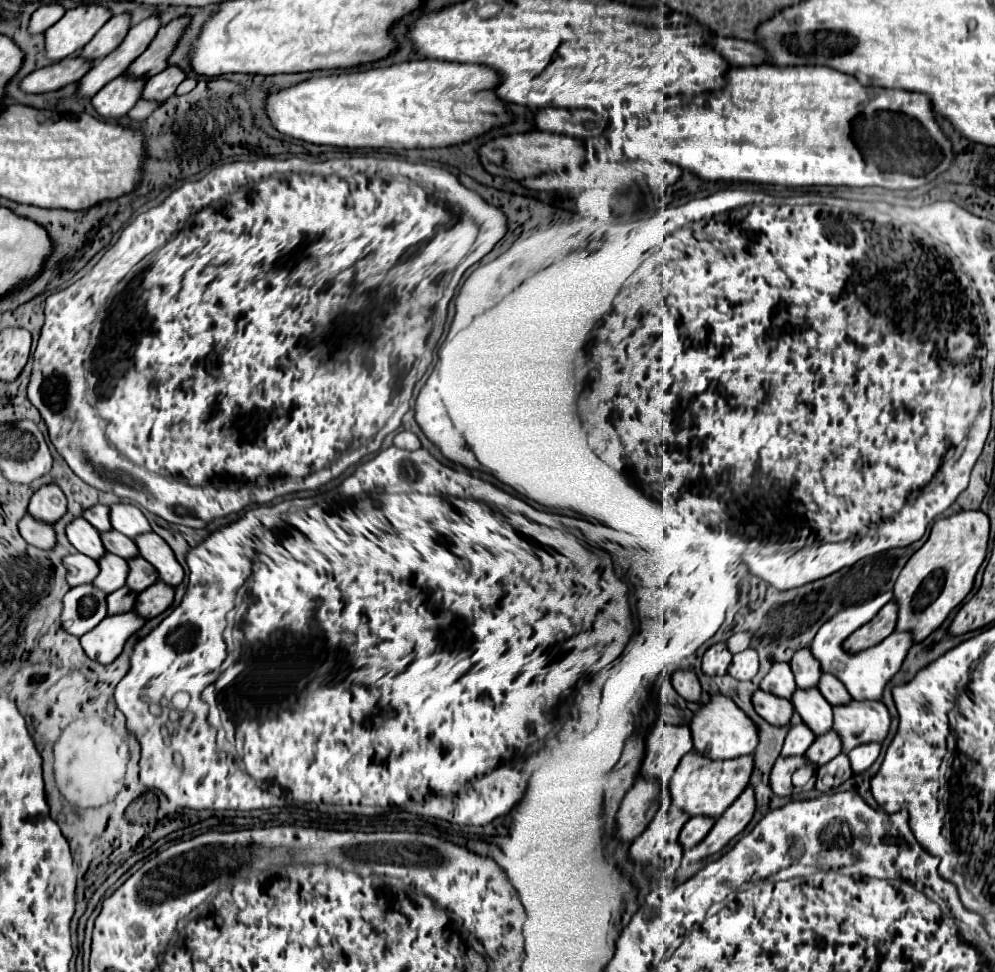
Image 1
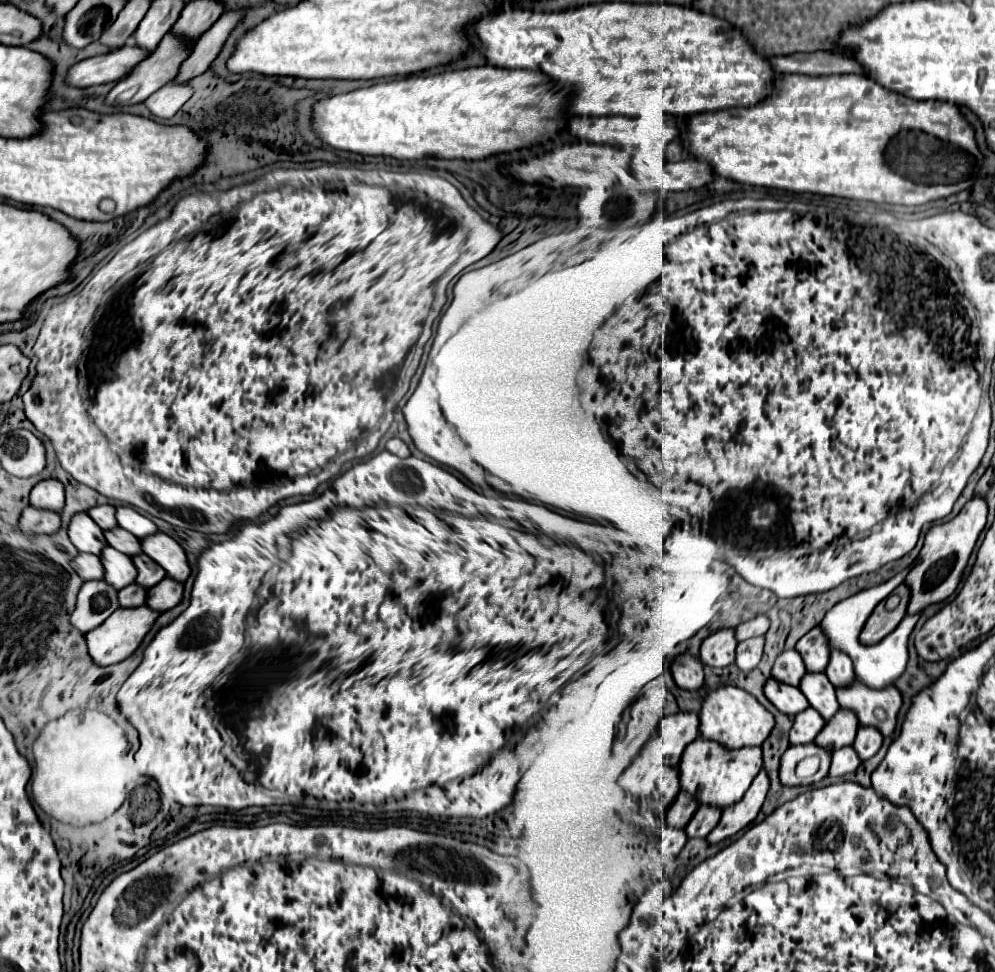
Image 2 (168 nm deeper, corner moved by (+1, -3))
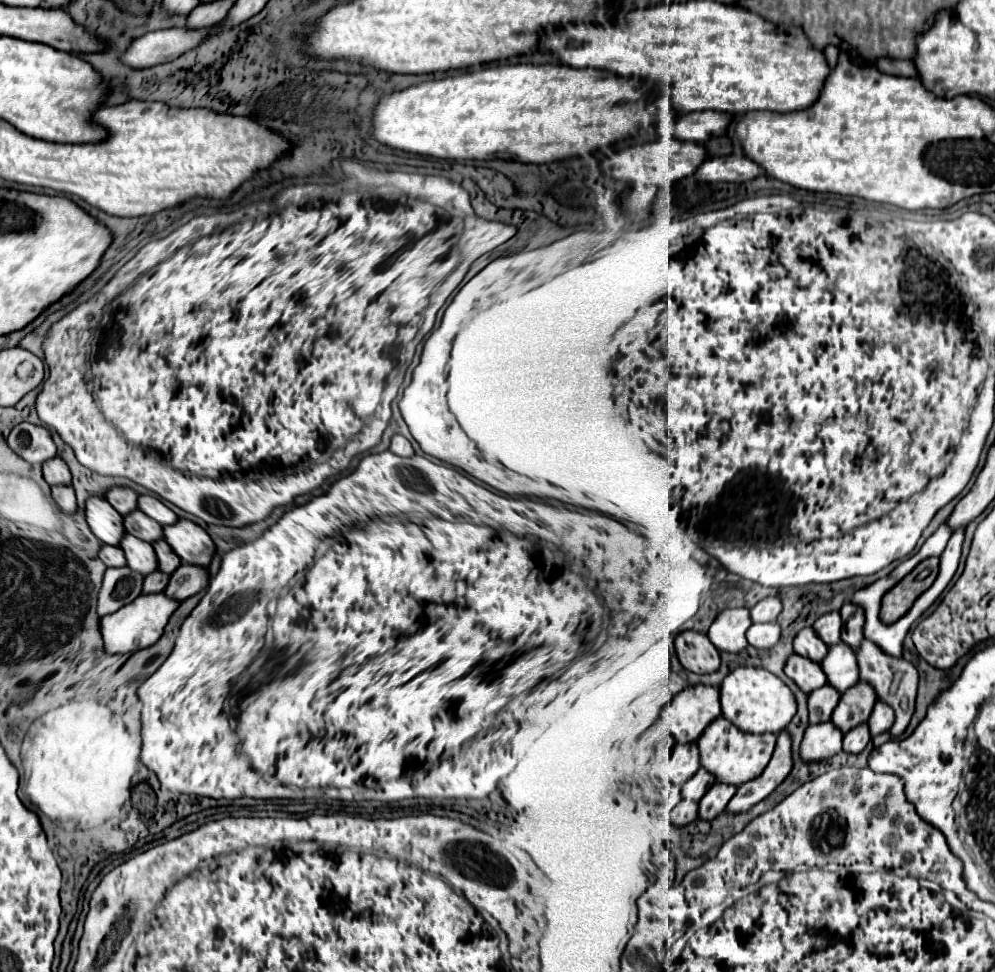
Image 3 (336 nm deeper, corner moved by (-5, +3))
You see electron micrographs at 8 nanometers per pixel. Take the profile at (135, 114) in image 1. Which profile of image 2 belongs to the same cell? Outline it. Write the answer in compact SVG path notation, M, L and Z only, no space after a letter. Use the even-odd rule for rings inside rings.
M164 85L158 91L154 91L144 105L150 109L152 115L162 117L162 119L170 119L176 115L176 111L192 97L194 89L190 85Z

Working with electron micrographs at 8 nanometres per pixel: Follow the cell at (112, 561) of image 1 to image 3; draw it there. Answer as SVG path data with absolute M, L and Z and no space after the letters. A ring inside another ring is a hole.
M126 535L122 539L120 547L126 553L130 569L134 569L134 571L138 571L142 575L148 575L148 573L152 573L152 571L158 569L158 559L154 559L156 553L154 553L152 543L140 541L138 537L132 537L132 535Z

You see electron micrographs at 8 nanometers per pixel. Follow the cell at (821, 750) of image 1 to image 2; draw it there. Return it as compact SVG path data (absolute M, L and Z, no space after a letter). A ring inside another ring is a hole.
M838 711L832 721L828 721L824 725L824 729L818 733L818 737L814 739L814 743L822 749L842 749L846 745L852 745L852 739L856 737L858 731L858 723L856 723L856 715L852 715L850 711Z

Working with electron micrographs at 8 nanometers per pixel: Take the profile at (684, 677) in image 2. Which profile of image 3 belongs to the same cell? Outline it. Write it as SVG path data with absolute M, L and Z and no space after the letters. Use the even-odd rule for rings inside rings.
M682 631L676 637L680 663L694 673L714 673L720 667L720 653L706 633Z

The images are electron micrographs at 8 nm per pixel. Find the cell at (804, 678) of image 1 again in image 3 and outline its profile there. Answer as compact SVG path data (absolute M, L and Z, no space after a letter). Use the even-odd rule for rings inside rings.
M832 611L822 615L814 627L818 629L818 633L822 633L822 637L826 637L828 645L834 645L834 641L840 641L840 631L842 631L842 617L840 611Z

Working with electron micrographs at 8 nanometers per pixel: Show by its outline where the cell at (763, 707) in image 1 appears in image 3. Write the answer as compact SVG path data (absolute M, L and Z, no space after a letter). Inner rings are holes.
M798 653L790 655L784 671L786 671L786 675L790 679L796 681L796 685L804 693L812 693L814 689L826 685L826 673L822 671L822 665L812 661L812 659L808 659L808 657L802 657Z

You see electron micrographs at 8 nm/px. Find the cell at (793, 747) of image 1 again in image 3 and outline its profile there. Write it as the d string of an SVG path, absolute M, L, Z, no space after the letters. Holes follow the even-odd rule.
M826 683L820 689L814 689L814 693L810 693L810 697L808 697L810 723L828 721L834 707L838 705L838 699L840 699L840 693L830 683Z

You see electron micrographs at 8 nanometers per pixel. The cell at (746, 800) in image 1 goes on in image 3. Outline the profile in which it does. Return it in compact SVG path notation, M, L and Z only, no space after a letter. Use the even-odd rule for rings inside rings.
M782 729L778 733L778 741L776 741L776 749L774 755L768 763L768 767L752 781L746 781L738 787L736 795L730 799L726 811L730 813L742 813L750 807L754 807L756 803L760 803L762 799L766 799L792 771L792 741L790 741L790 733L786 729Z

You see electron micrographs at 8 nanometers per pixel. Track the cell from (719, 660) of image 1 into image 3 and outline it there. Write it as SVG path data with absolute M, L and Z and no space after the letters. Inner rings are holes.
M746 607L724 609L718 613L714 623L710 625L708 637L720 651L738 653L748 645L746 631L750 625L752 625L752 619Z

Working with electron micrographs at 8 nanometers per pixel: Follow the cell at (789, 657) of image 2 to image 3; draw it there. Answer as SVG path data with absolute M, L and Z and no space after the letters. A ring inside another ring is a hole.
M806 627L794 639L794 651L802 653L802 657L814 657L814 661L822 661L828 653L828 645L820 639L814 627Z

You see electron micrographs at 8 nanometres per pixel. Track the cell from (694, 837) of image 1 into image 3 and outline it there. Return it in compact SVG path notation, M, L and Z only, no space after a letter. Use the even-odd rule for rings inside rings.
M714 783L714 785L708 789L708 793L700 799L698 817L700 817L700 819L706 819L706 821L718 817L718 815L726 809L726 805L728 805L728 801L734 797L734 793L736 793L736 787L734 787L734 785Z

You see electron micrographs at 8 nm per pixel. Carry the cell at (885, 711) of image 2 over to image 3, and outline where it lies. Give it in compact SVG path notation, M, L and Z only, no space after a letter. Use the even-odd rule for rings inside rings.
M862 639L860 649L858 649L858 665L860 665L860 679L874 685L878 697L882 701L886 701L888 705L892 705L892 709L896 711L896 721L890 727L890 735L892 735L892 739L896 739L900 733L904 733L904 729L908 727L912 713L914 713L914 701L916 701L916 689L918 689L918 671L914 667L914 663L906 661L904 657L892 657L888 653L882 653L882 649L874 641ZM896 675L898 675L898 679L896 679ZM904 699L906 699L906 707L902 703Z

